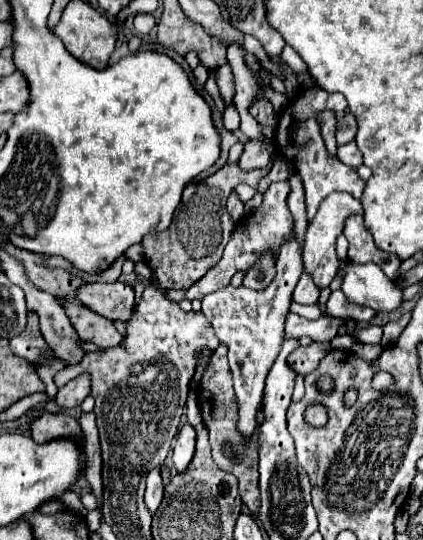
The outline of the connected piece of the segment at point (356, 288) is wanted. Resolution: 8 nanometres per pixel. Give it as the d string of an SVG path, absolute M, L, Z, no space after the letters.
M350 261L342 263L342 293L348 301L364 307L372 307L374 311L396 311L402 305L402 291L390 281L376 263L354 265Z

